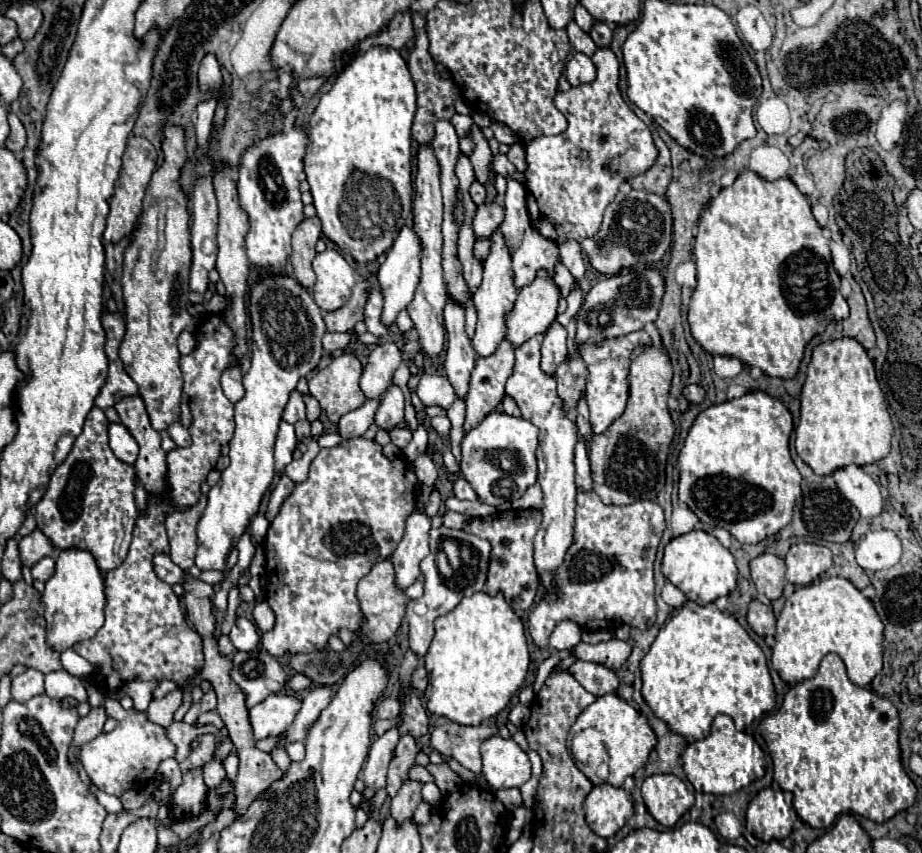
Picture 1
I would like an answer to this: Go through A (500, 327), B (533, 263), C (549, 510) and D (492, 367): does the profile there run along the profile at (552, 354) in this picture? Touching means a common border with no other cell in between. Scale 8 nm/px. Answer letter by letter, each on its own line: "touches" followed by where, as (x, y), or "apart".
A: apart
B: apart
C: touches (540, 358)
D: apart

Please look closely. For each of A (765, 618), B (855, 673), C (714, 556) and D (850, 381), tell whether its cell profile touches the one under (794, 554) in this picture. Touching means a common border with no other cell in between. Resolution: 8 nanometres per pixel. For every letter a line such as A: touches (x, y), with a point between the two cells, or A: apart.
A: apart
B: touches (808, 584)
C: apart
D: apart

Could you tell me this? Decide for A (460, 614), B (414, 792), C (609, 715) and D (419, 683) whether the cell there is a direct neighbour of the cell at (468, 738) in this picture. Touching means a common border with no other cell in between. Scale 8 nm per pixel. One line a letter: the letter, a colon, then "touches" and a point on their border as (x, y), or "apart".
A: touches (466, 725)
B: apart
C: apart
D: apart

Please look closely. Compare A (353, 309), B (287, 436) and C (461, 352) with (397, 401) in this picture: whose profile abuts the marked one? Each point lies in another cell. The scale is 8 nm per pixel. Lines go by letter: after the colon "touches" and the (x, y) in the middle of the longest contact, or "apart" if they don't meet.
A: apart
B: apart
C: apart

